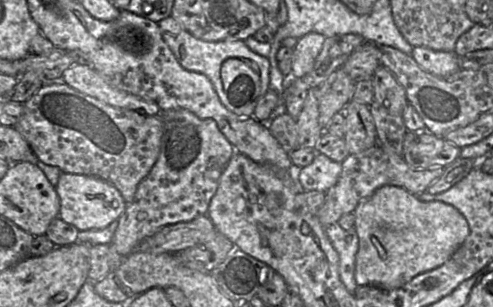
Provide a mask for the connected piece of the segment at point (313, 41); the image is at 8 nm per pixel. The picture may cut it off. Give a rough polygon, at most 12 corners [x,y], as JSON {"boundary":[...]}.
{"boundary":[[316,32],[298,39],[291,78],[312,70],[325,39]]}

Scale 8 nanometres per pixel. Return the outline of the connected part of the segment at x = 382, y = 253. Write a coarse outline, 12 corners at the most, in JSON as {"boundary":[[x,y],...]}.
{"boundary":[[382,186],[353,212],[358,286],[444,264],[465,217]]}

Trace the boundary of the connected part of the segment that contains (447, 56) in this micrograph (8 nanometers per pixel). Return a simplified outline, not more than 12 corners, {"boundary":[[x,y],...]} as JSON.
{"boundary":[[416,46],[411,56],[424,71],[448,77],[459,70],[454,52]]}

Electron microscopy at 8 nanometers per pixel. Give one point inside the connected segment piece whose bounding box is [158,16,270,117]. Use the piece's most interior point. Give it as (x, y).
(240, 76)

